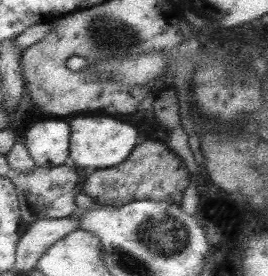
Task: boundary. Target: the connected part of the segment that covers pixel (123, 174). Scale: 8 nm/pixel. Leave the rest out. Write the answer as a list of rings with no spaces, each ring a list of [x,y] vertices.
[[[145,141],[136,145],[128,159],[109,169],[89,170],[83,182],[83,193],[103,206],[122,206],[137,200],[179,203],[183,189],[187,187],[187,171],[181,161],[165,149],[161,143]]]

